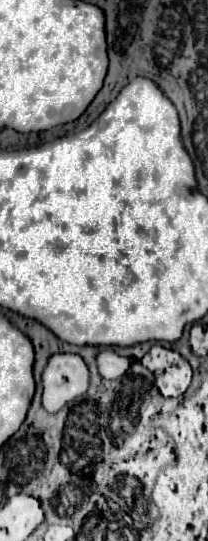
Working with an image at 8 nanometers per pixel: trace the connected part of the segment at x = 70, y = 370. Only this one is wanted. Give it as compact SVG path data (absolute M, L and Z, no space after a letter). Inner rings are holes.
M53 355L43 371L43 407L57 413L65 403L83 395L89 387L89 371L79 355Z

